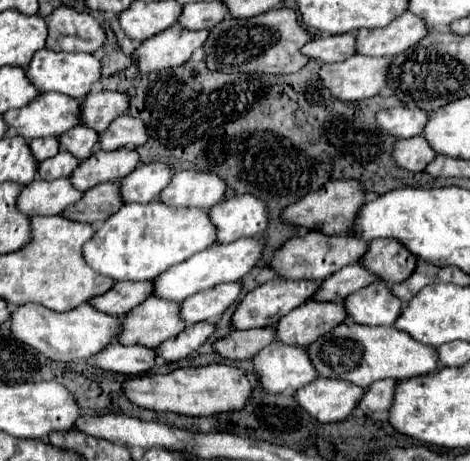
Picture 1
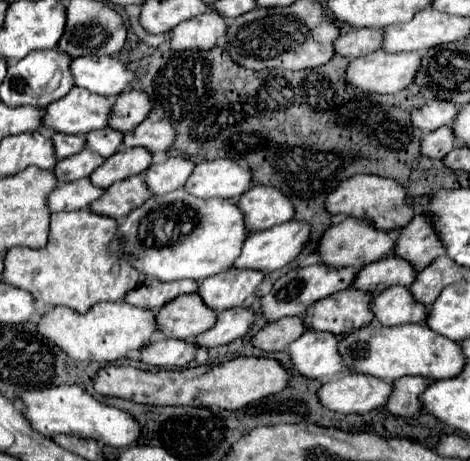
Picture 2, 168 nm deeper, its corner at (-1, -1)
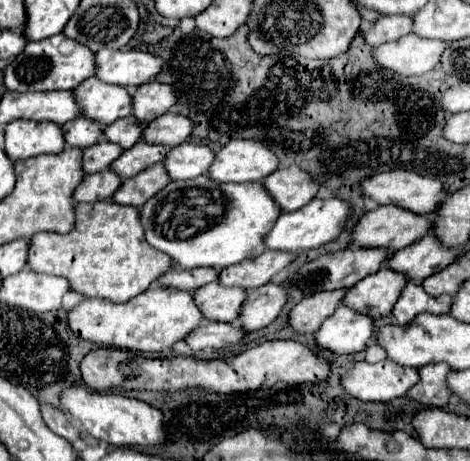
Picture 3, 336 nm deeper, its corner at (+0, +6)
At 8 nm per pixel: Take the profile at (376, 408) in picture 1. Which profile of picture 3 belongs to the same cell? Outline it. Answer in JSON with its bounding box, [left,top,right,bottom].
[412,365,452,407]

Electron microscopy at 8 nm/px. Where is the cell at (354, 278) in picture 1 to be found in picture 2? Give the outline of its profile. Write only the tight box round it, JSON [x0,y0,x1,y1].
[351,256,415,294]

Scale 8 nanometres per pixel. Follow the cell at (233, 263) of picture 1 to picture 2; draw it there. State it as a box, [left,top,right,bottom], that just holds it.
[233,222,309,272]

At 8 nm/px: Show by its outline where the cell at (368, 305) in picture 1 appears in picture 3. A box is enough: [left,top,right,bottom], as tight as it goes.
[392,283,454,325]

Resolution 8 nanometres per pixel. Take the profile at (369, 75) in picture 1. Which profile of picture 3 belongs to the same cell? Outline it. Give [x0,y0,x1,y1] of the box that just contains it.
[374,35,448,75]

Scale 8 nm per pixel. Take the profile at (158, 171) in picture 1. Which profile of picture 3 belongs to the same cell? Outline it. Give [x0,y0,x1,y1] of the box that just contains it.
[164,141,214,181]

